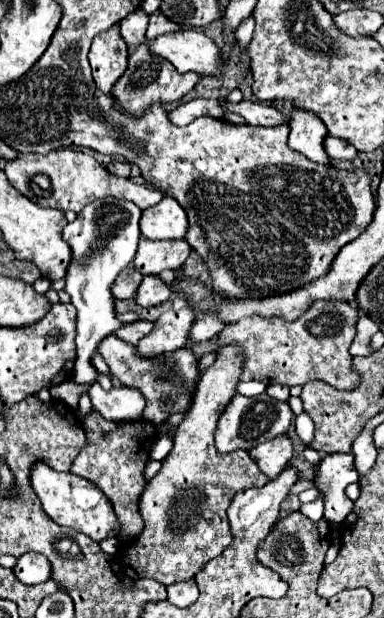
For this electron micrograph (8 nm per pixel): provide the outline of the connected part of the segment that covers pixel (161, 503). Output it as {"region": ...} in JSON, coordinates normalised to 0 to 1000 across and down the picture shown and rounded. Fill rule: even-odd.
{"region":[[[594,557],[573,566],[563,586],[531,599],[510,644],[453,702],[453,725],[422,744],[417,764],[380,783],[365,803],[375,854],[313,887],[339,935],[401,935],[432,948],[505,935],[526,916],[578,896],[609,874],[589,825],[615,796],[698,780],[641,728],[573,735],[557,722],[563,686],[615,641],[635,586],[641,576],[630,563]]]}

